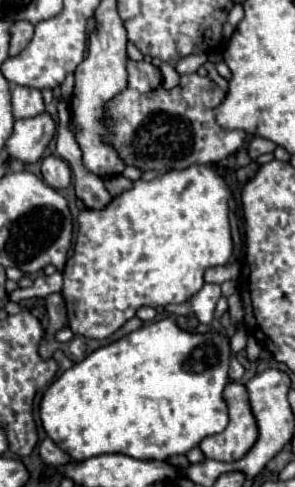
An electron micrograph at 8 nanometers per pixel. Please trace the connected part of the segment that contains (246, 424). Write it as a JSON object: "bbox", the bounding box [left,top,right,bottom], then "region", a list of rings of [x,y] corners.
{"bbox":[198,382,258,462],"region":[[[230,382],[224,388],[224,402],[228,406],[228,418],[230,418],[226,430],[220,434],[206,436],[198,444],[198,448],[206,458],[230,462],[230,460],[240,460],[252,448],[252,444],[258,438],[258,428],[250,412],[246,388],[242,384]]]}

